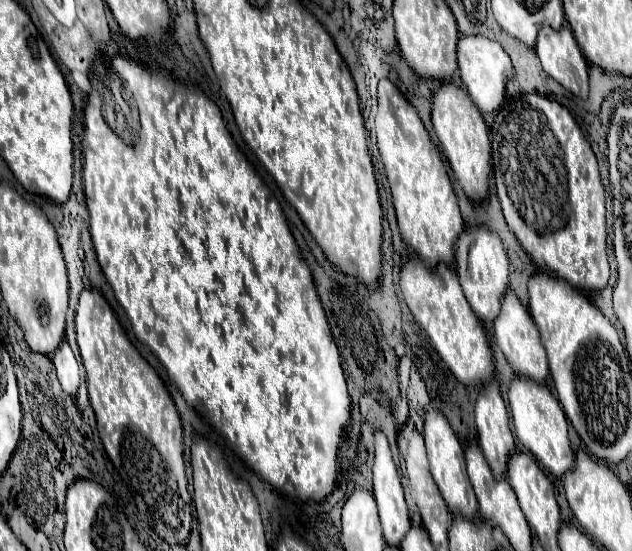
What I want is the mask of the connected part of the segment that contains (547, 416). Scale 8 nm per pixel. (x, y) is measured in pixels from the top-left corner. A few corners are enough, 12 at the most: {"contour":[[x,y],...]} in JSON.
{"contour":[[509,385],[515,435],[555,477],[575,465],[569,421],[545,385]]}

